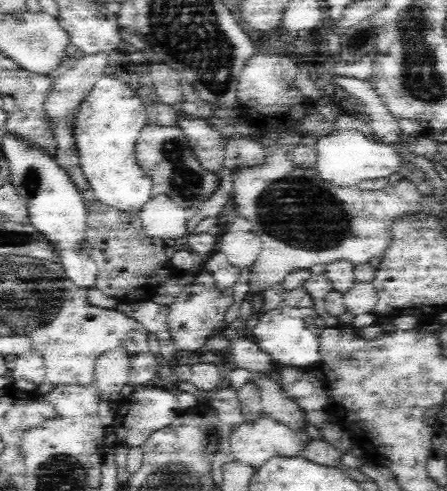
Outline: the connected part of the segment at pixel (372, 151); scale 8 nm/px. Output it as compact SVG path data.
M348 128L332 136L330 134L322 136L322 140L318 142L316 168L322 180L328 180L330 184L346 188L346 186L356 186L360 180L366 180L366 178L384 178L384 176L390 176L392 172L400 172L400 158L394 154L392 146L370 140L368 130Z

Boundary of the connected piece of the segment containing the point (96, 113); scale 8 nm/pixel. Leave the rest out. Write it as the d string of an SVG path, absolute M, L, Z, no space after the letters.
M100 76L96 86L84 96L70 120L70 134L76 144L76 152L80 156L82 172L92 190L96 190L96 198L118 210L128 214L130 218L140 218L144 206L154 198L152 196L152 178L140 168L136 158L136 138L146 124L146 106L134 92L134 86L126 86L126 82L110 76Z

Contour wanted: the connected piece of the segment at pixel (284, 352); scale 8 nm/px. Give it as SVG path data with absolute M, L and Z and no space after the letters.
M282 304L266 314L260 314L252 324L252 340L264 350L272 360L292 368L310 368L320 360L320 338L326 330L324 320L316 314L314 308L292 308Z

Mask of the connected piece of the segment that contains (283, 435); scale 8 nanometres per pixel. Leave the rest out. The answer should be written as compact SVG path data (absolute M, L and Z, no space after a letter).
M258 418L254 422L244 422L236 434L230 440L230 454L234 458L234 462L244 464L244 466L252 466L258 468L262 466L266 460L272 460L274 456L296 456L300 450L304 450L304 442L298 440L298 432L290 430L288 426L272 420L272 418Z

